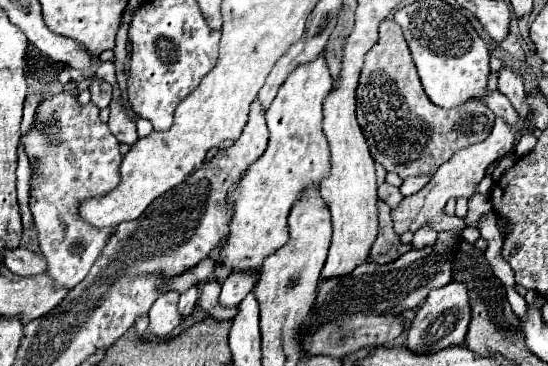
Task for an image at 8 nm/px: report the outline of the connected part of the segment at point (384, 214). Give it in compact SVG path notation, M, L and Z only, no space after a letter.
M380 202L378 206L378 220L380 220L380 232L368 260L374 264L390 264L398 260L402 254L406 254L408 250L412 250L412 244L404 244L400 236L394 232L390 208L384 202Z

